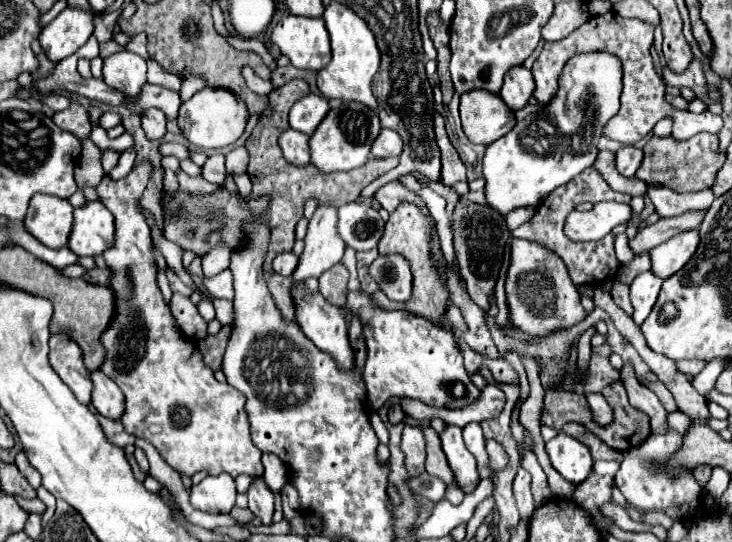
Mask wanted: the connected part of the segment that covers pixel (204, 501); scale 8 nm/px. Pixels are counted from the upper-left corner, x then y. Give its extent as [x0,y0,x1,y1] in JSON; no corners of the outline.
[190,475,236,513]

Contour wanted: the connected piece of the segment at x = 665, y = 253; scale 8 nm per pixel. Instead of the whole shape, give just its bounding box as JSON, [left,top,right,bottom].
[650,231,700,279]

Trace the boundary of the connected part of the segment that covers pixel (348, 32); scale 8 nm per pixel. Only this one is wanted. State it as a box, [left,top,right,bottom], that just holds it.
[318,1,380,109]

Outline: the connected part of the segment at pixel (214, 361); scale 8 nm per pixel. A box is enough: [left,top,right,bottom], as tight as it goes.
[198,325,232,372]

